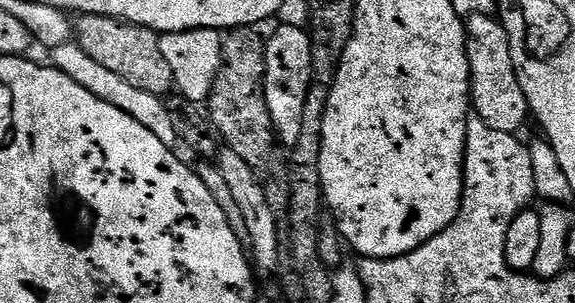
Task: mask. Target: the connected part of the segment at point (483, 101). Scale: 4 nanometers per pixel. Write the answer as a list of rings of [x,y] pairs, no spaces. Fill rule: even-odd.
[[[473,29],[466,31],[466,54],[470,64],[470,95],[473,112],[492,131],[504,131],[517,134],[518,128],[531,116],[530,105],[526,101],[524,91],[520,91],[520,79],[516,79],[516,71],[512,63],[512,51],[508,43],[505,29]]]

